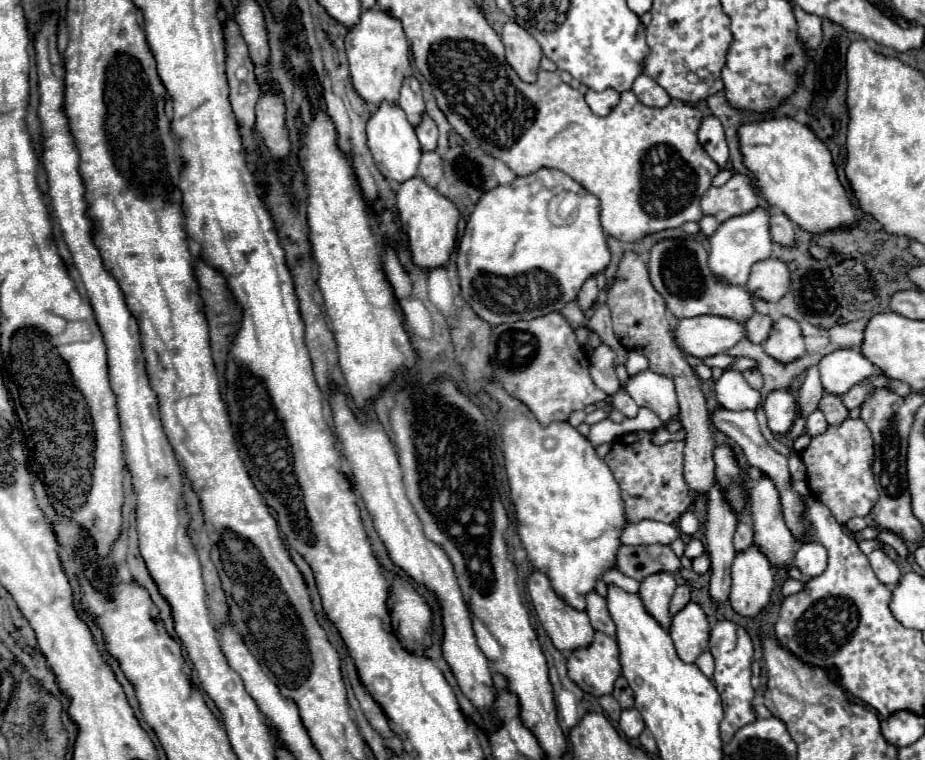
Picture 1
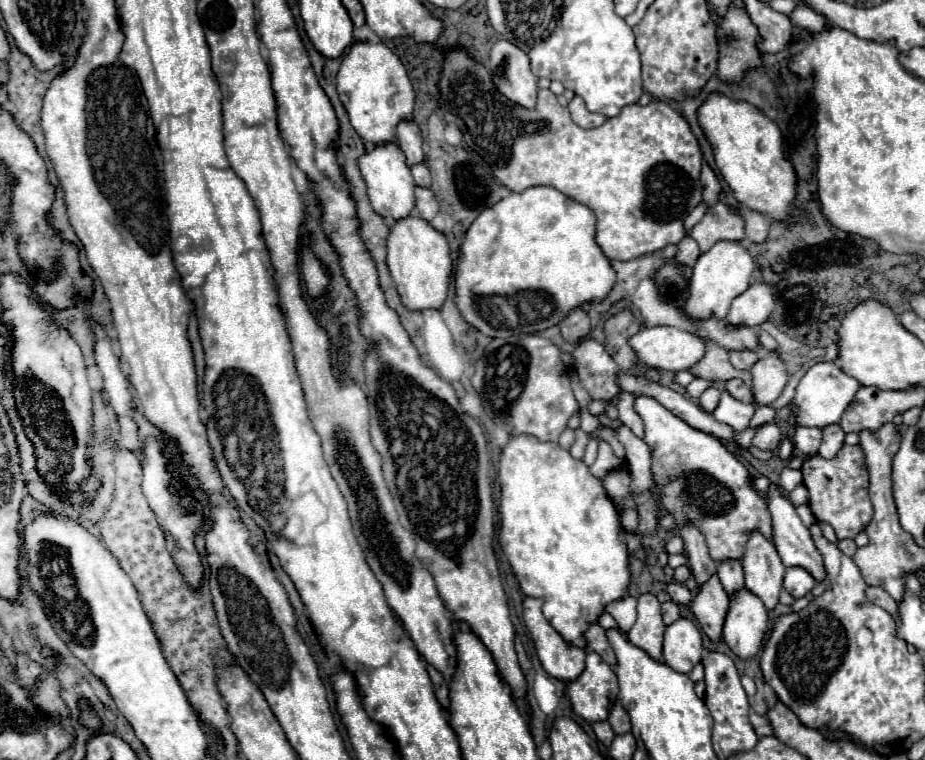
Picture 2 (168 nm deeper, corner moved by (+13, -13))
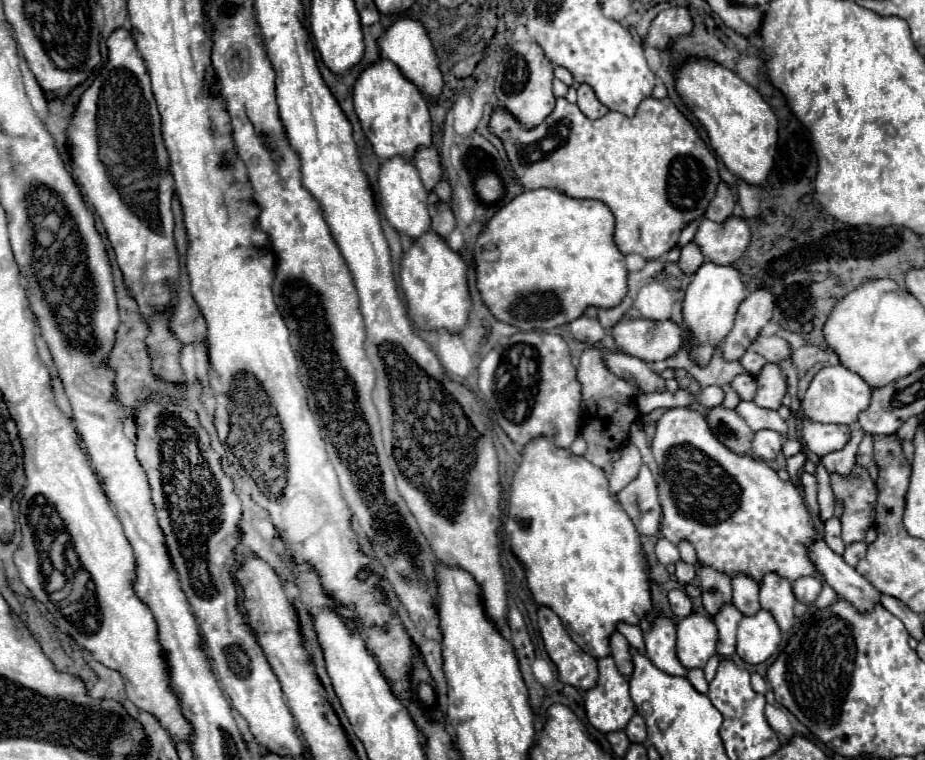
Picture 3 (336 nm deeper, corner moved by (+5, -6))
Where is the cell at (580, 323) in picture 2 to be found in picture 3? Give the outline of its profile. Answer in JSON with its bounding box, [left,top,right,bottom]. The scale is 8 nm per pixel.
[569,315,605,345]

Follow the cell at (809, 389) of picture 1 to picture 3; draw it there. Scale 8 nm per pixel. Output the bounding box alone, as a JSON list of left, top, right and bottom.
[787,451,805,481]

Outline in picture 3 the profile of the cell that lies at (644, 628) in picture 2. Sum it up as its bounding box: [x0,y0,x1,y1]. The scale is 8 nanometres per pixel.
[643,615,687,675]

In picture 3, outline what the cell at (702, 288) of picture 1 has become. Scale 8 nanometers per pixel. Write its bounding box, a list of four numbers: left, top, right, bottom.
[751,335,791,363]

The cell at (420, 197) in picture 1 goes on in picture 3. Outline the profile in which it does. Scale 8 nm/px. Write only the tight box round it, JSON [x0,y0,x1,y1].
[401,231,469,333]

